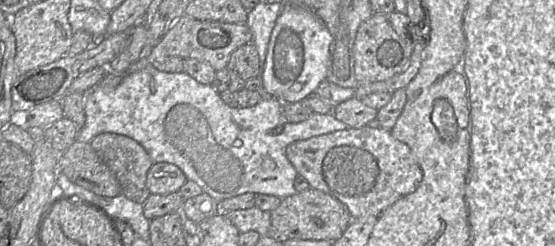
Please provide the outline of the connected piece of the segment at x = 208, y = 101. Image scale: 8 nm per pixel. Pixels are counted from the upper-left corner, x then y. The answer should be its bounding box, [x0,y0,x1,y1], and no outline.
[77,66,349,202]

